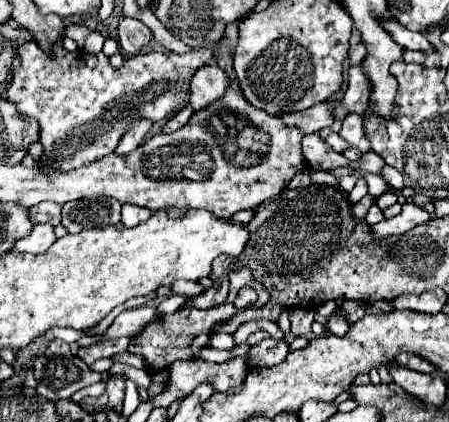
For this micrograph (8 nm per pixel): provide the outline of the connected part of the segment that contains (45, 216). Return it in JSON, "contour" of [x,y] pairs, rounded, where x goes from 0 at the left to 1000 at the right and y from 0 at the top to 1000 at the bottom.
{"contour":[[[94,479],[67,493],[67,512],[76,526],[107,526],[116,536],[134,531],[134,483],[125,479]]]}

